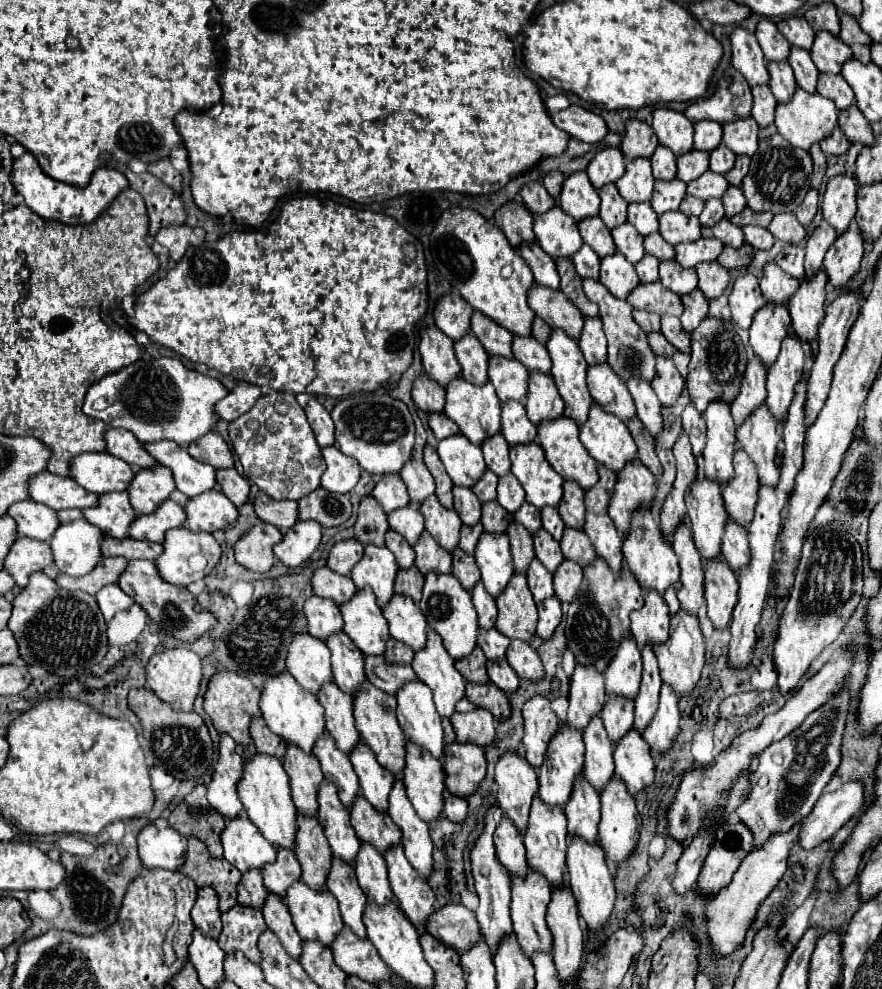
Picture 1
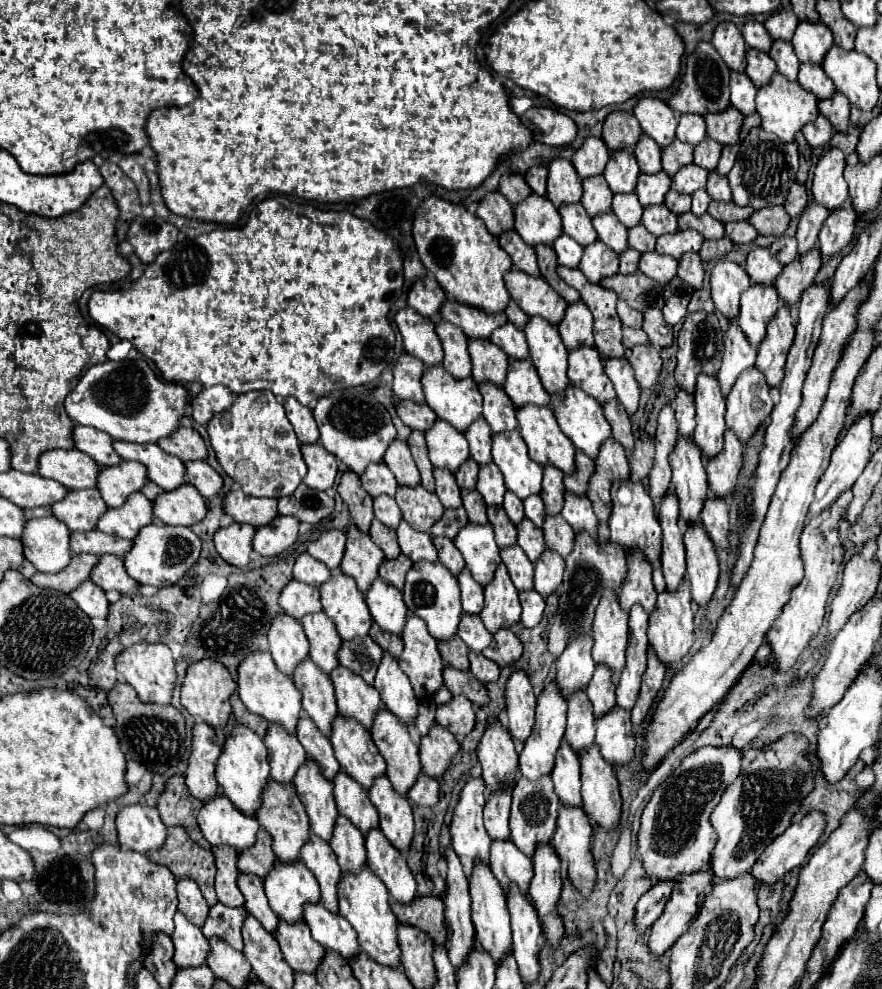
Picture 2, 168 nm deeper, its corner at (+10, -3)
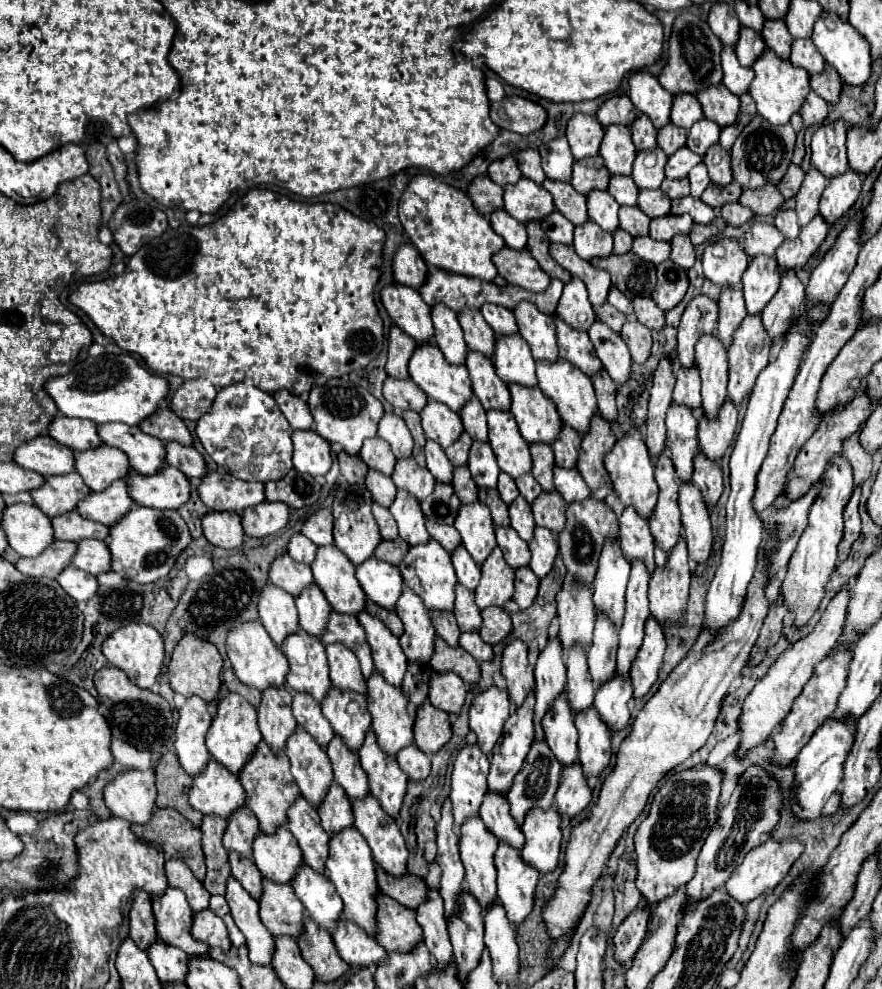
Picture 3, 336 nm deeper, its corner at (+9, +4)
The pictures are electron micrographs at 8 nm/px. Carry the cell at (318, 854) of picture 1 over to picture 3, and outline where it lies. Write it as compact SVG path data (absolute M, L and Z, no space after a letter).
M265 741L259 743L255 759L249 761L249 765L245 765L245 773L239 775L239 781L247 795L247 807L257 815L263 833L275 833L281 825L285 825L289 807L295 803L295 799L301 797L301 791L289 771L287 755L271 753L271 749L265 745Z

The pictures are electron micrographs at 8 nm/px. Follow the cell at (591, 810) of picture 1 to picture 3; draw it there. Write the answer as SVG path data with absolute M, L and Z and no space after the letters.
M557 697L547 717L543 719L543 729L547 733L547 745L563 767L575 765L577 751L577 729L573 725L573 713L567 709L567 697Z

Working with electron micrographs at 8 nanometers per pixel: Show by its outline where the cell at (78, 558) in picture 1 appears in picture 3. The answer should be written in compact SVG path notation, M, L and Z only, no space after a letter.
M9 505L3 513L3 531L21 557L39 557L55 541L51 519L37 505Z

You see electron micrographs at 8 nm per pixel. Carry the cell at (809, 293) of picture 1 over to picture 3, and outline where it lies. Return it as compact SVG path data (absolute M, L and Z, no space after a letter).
M817 215L815 221L811 221L811 225L807 225L807 229L801 229L801 233L795 241L785 241L779 247L779 253L775 253L779 267L783 271L789 271L789 269L807 265L807 261L817 253L817 249L825 241L827 229L829 227L823 221L823 217Z

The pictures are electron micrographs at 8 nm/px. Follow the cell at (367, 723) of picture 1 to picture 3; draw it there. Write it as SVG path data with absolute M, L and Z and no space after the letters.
M327 645L327 659L331 667L331 681L333 687L341 691L355 691L365 695L367 681L363 679L359 659L343 645Z

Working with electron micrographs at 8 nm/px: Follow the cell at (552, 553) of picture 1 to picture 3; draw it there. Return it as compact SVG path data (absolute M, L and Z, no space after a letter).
M521 495L509 505L509 517L511 517L511 527L517 531L517 535L529 543L533 539L535 521L531 507L527 505L527 501L523 501Z

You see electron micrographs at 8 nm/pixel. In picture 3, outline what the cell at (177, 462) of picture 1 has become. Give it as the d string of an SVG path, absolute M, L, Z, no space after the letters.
M123 423L99 425L99 437L101 437L101 441L105 445L125 451L127 457L129 457L131 467L135 471L139 471L141 475L155 475L165 467L165 443L155 439L155 437L151 437L151 435L145 435L141 429L131 429L129 425L123 425Z

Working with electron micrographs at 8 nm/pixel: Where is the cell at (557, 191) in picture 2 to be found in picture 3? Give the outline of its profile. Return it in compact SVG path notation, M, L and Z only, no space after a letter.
M565 137L553 139L545 145L541 145L539 153L543 157L543 171L545 171L547 179L563 181L563 183L571 181L575 159L571 157L571 151L569 151Z

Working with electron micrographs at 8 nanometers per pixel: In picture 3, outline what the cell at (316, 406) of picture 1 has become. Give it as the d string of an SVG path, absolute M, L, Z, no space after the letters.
M283 389L283 391L277 391L273 397L293 429L299 429L299 431L313 429L315 419L311 419L311 411L307 409L307 403L299 395L293 395Z

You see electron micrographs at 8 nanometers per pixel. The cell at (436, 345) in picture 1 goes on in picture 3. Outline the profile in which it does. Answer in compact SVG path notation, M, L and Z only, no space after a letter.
M403 285L385 287L381 291L381 301L395 321L395 325L413 337L417 343L427 343L433 339L431 307L421 299L419 291Z

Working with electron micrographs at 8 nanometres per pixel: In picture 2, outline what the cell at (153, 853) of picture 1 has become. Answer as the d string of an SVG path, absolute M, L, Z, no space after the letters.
M130 804L116 814L118 842L136 852L148 852L162 848L166 840L166 826L158 816L158 810L148 804Z

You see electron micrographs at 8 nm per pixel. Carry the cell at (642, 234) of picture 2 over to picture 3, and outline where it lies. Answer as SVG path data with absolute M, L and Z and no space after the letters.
M621 207L619 209L619 225L633 237L649 235L651 219L639 207Z

